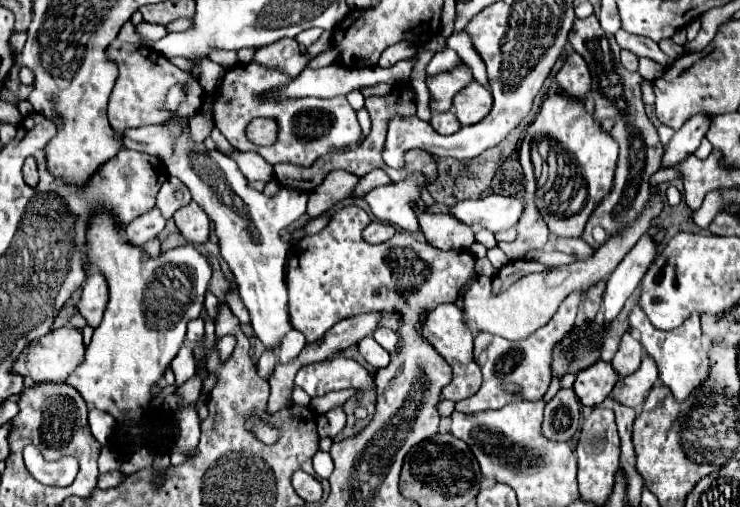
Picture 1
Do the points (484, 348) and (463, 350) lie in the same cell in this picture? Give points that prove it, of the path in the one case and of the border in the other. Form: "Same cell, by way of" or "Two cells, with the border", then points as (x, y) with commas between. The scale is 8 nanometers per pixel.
Two cells, with the border (455, 403), (465, 400), (465, 398), (473, 397), (479, 391), (482, 384), (482, 372), (474, 357), (474, 337)

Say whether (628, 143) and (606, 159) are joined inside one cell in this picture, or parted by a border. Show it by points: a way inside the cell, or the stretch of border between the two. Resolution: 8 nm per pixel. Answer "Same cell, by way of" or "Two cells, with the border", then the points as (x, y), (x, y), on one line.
Two cells, with the border (582, 235), (589, 218), (592, 217), (601, 200), (604, 200), (605, 196), (608, 196), (613, 191), (619, 147), (610, 133)

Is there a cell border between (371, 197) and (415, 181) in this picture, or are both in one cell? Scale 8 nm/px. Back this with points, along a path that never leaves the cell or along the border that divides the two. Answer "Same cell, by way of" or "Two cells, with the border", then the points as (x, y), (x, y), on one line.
Same cell, by way of (394, 200)

